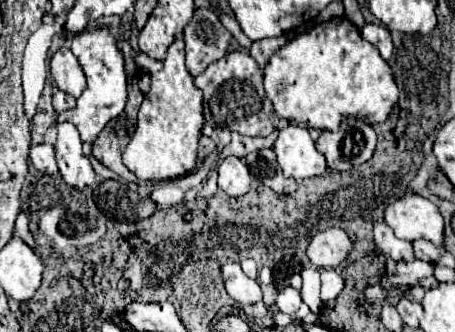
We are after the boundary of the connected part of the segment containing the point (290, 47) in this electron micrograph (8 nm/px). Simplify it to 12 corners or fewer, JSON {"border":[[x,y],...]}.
{"border":[[346,17],[290,39],[262,73],[278,117],[382,123],[390,65]]}

